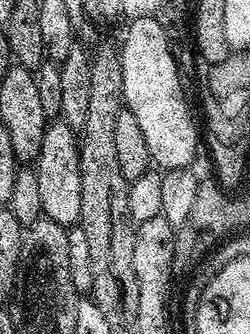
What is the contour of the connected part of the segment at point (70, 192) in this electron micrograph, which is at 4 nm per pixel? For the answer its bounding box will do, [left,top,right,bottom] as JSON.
[33,119,81,227]

